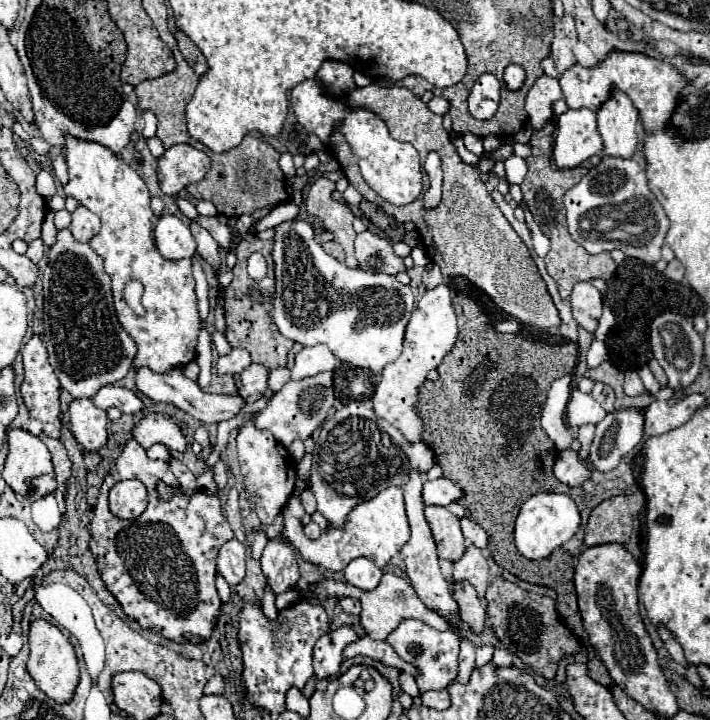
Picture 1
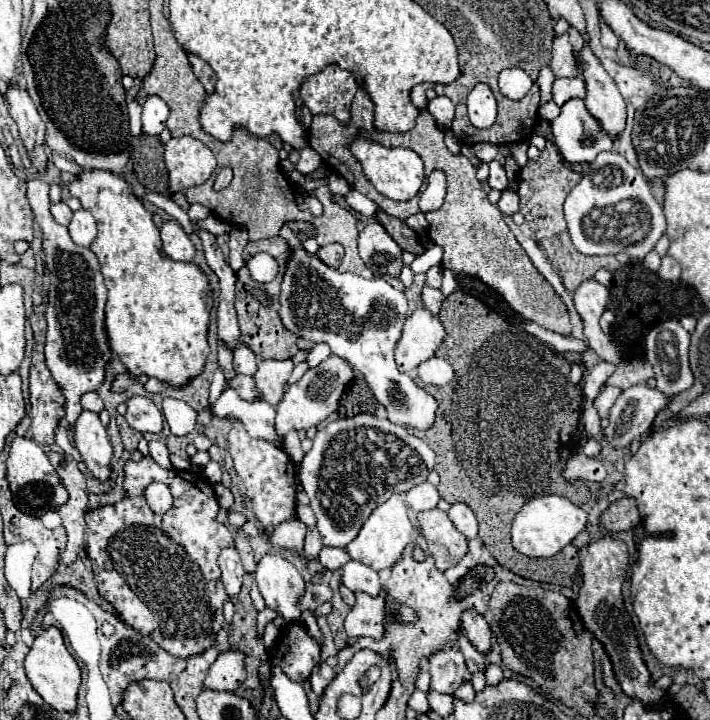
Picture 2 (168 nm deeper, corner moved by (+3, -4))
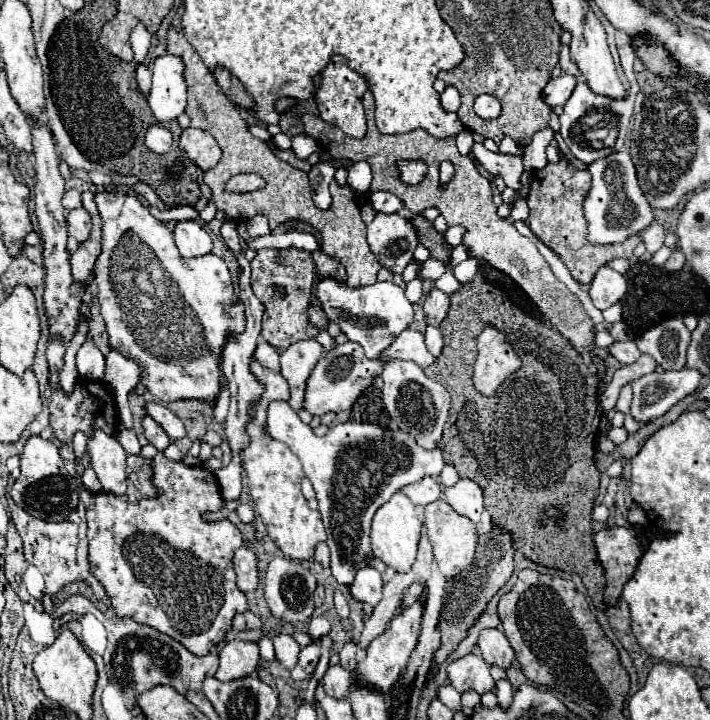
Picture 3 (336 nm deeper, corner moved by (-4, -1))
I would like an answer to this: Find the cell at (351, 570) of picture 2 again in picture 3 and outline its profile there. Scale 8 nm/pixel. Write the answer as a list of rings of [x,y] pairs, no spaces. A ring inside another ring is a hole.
[[[363,566],[363,568],[357,568],[355,580],[349,586],[349,592],[355,600],[369,606],[377,606],[381,600],[381,588],[383,588],[381,574],[371,566]]]

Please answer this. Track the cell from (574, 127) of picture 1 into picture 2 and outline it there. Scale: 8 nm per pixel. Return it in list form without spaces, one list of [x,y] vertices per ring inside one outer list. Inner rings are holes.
[[[570,99],[550,123],[552,137],[568,163],[592,163],[598,153],[612,151],[612,137],[592,119],[582,99]]]

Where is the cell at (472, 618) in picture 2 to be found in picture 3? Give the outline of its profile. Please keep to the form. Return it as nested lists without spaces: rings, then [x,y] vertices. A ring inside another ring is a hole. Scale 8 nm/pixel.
[[[485,628],[479,634],[477,642],[481,656],[487,664],[495,664],[499,668],[507,668],[515,660],[515,652],[509,644],[509,640],[503,636],[499,628]]]

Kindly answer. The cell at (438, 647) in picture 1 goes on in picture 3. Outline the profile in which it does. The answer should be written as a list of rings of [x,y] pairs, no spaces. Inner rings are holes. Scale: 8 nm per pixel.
[[[467,654],[459,660],[453,660],[447,666],[447,676],[449,676],[451,686],[457,692],[475,690],[475,692],[483,694],[483,692],[487,692],[487,688],[495,690],[495,680],[489,674],[489,666],[477,654]]]

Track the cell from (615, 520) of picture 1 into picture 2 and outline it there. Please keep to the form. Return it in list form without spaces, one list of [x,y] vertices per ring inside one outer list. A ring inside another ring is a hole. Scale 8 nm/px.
[[[618,499],[614,501],[602,515],[600,523],[608,529],[608,531],[626,531],[626,529],[634,529],[640,523],[640,515],[636,509],[636,501],[634,499]]]

